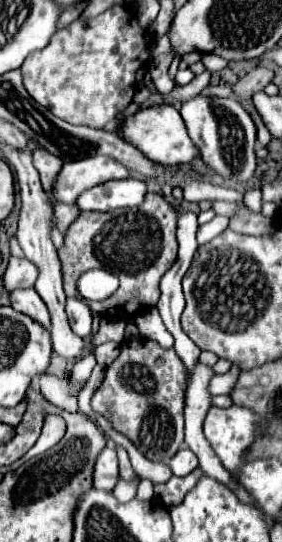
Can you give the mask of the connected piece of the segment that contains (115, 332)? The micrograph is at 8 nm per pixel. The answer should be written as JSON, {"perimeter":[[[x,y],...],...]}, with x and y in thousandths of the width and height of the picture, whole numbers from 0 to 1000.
{"perimeter":[[[365,585],[351,614],[330,622],[323,640],[344,640],[394,625],[436,625],[436,611],[443,611],[443,592],[387,592],[379,585]]]}

